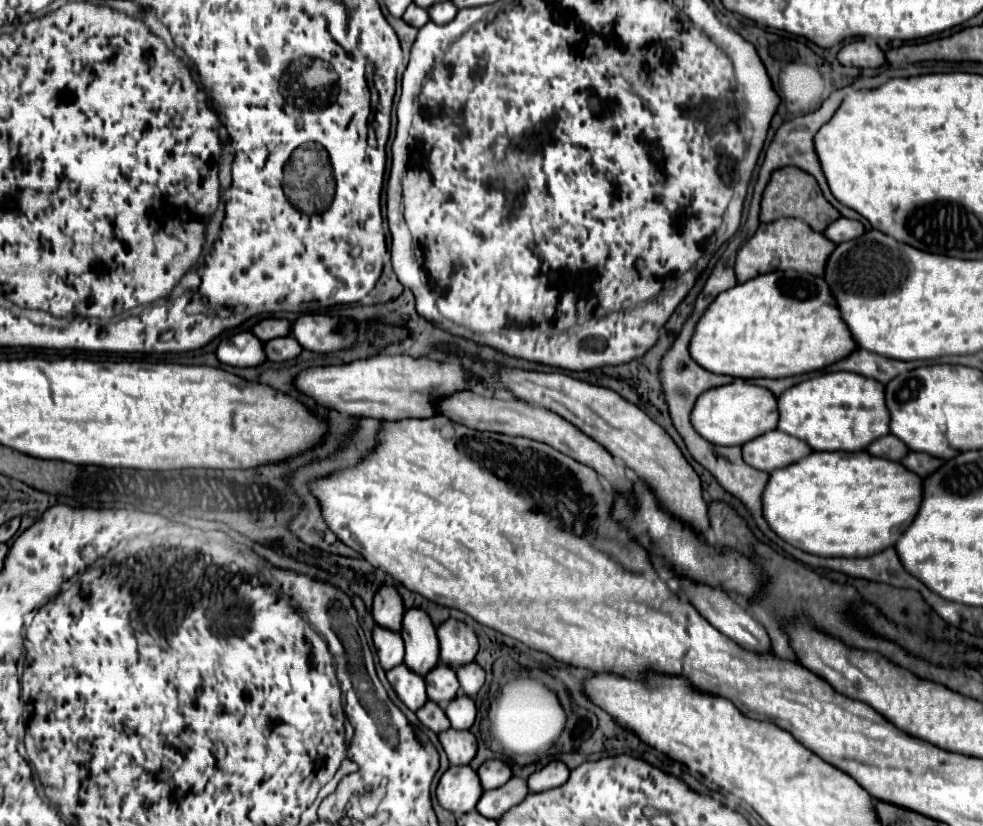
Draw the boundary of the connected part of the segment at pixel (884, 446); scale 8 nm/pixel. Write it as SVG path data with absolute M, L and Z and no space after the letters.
M887 434L887 436L879 438L879 440L875 440L875 442L867 448L867 452L873 454L873 456L879 456L879 458L887 458L887 460L899 462L903 456L909 454L909 448L907 448L897 436Z

